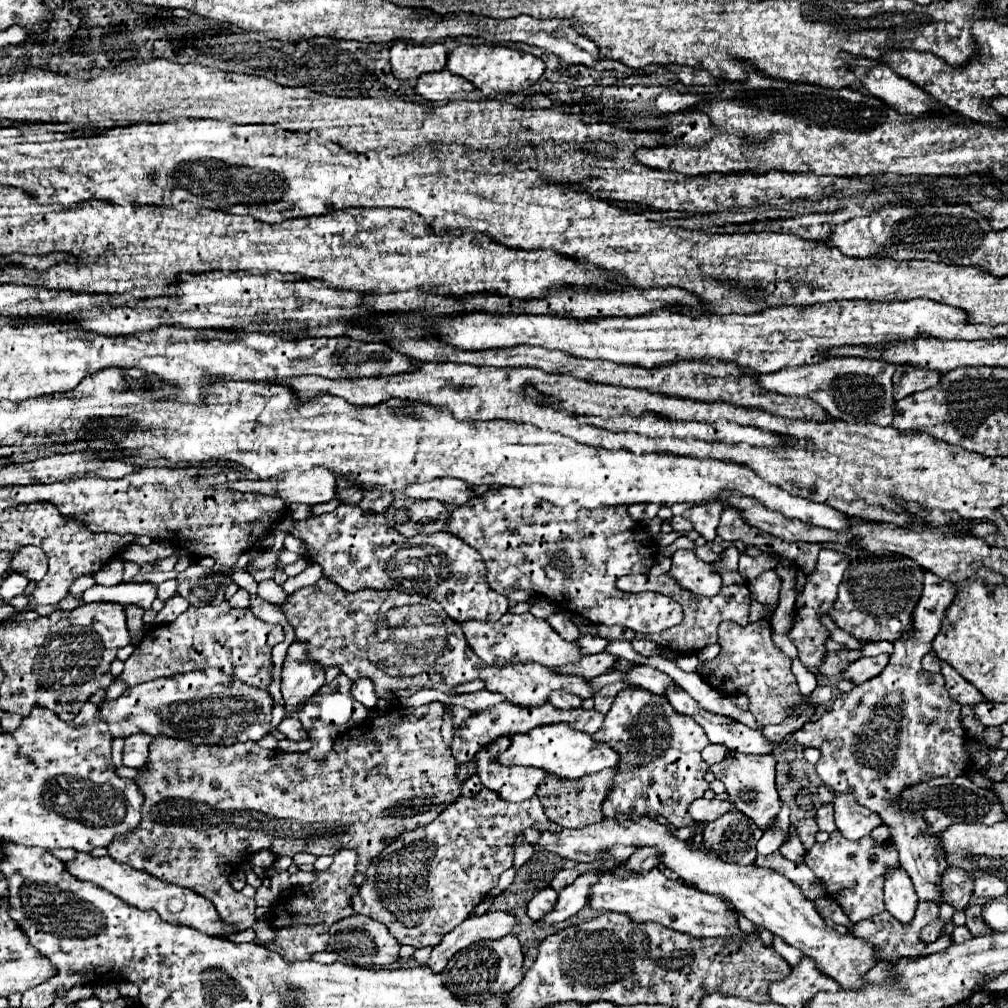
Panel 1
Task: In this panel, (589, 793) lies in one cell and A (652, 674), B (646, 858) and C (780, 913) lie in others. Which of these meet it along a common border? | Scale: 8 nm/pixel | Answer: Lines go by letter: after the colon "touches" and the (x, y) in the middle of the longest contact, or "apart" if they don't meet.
A: apart
B: apart
C: touches (584, 826)

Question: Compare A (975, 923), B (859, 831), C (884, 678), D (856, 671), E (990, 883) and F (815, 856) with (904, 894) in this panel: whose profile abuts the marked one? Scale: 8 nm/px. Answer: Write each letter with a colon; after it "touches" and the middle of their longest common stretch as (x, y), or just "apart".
A: apart
B: apart
C: touches (911, 881)
D: apart
E: apart
F: touches (883, 885)

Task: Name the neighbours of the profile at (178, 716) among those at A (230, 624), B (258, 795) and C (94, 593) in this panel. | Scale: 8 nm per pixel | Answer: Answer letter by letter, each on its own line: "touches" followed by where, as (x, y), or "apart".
A: touches (203, 669)
B: touches (202, 742)
C: apart

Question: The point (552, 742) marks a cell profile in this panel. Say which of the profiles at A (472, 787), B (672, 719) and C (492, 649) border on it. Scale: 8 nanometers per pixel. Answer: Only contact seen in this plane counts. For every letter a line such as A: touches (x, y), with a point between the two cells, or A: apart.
A: apart
B: touches (610, 747)
C: apart

